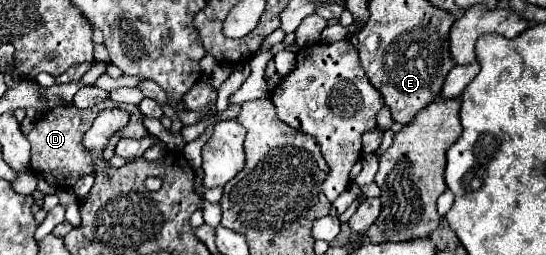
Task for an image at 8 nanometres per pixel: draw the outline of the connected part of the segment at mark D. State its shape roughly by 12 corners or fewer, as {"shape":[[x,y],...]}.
{"shape":[[108,99],[50,109],[28,135],[30,167],[72,187],[94,171],[82,147]]}

